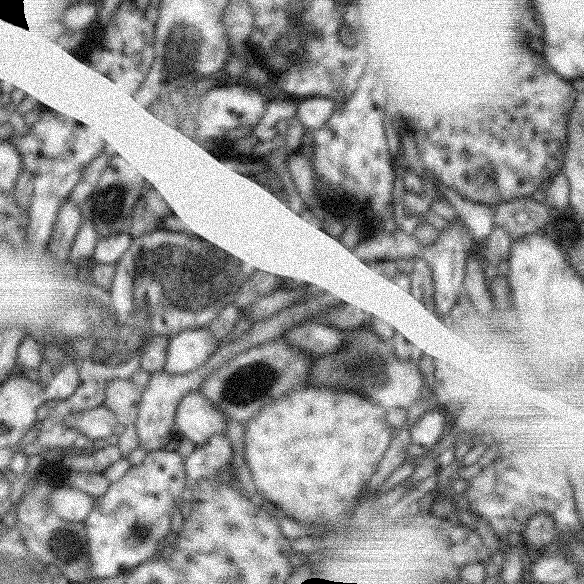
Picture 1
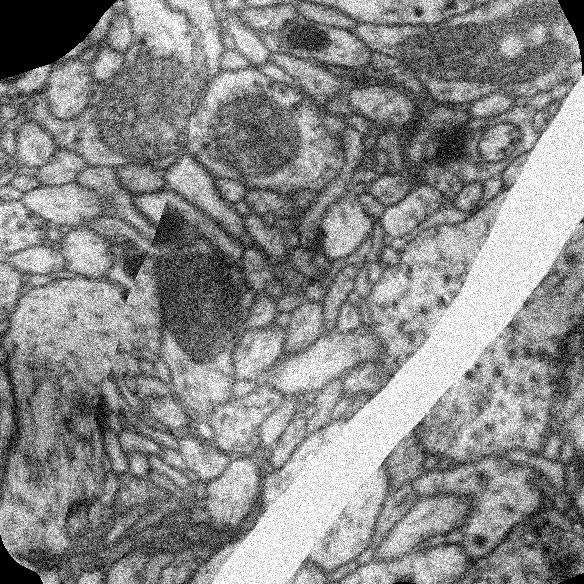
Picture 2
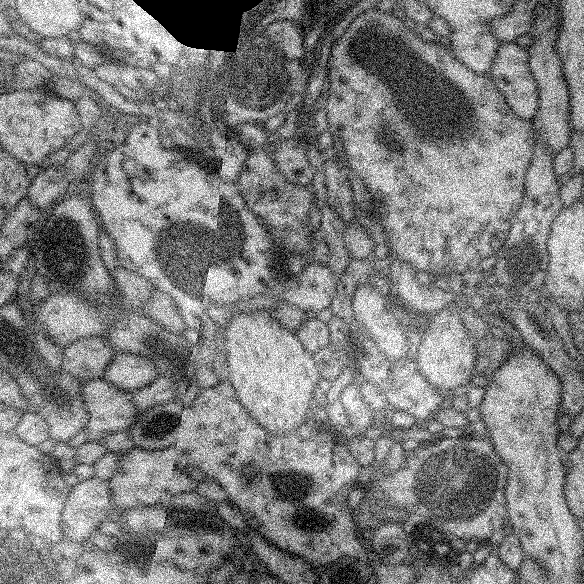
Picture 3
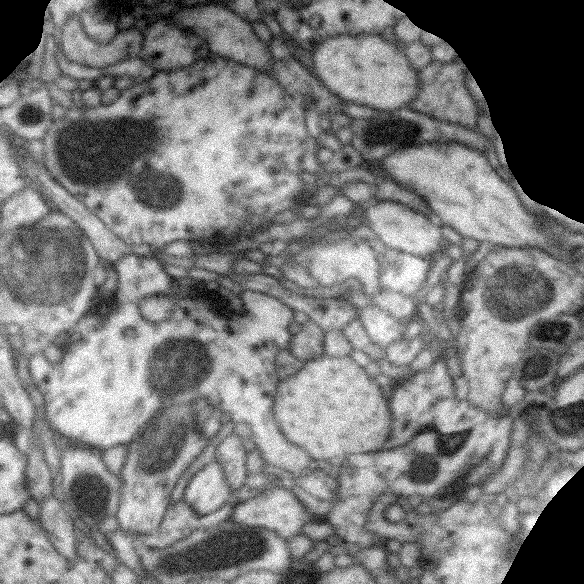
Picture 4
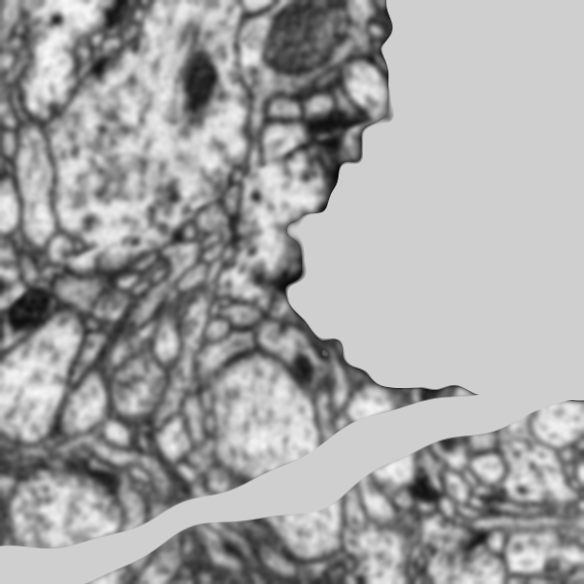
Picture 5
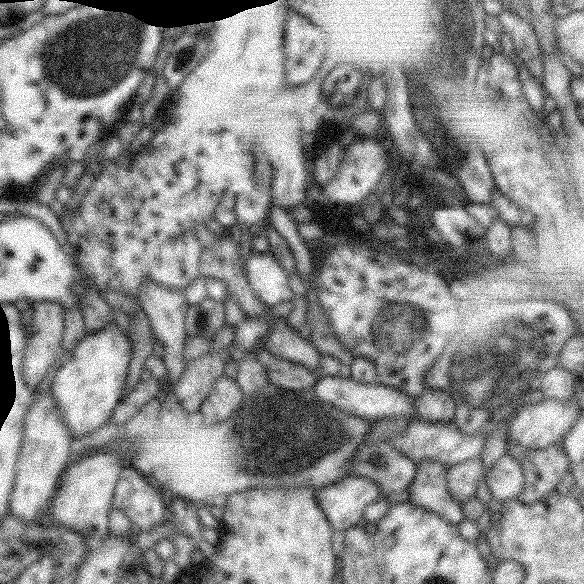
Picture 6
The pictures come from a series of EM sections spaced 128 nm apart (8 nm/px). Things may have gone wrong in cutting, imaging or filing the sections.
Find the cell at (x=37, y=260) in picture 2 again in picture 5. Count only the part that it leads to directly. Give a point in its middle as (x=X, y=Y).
(x=376, y=506)

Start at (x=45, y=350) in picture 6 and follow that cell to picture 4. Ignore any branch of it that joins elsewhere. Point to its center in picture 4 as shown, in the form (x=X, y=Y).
(x=228, y=34)

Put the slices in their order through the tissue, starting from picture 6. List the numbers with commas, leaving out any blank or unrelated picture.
6, 2, 1, 5, 4, 3

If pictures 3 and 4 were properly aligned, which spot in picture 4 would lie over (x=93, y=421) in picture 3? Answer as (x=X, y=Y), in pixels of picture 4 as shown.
(x=267, y=528)

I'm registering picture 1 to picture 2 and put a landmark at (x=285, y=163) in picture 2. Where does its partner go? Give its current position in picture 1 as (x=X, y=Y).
(x=283, y=182)

